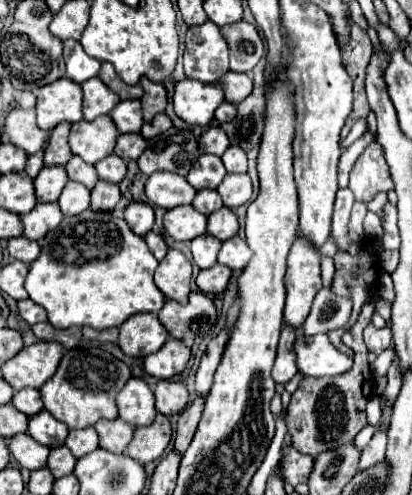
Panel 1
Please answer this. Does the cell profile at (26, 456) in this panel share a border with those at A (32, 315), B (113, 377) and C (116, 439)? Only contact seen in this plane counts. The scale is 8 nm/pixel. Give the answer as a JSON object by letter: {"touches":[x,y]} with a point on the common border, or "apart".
{"A":"apart","B":"apart","C":"apart"}

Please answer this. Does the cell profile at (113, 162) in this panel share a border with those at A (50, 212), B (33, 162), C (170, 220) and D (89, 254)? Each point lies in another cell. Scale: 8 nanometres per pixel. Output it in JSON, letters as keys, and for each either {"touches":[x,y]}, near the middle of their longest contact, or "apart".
{"A":"apart","B":"apart","C":"apart","D":"apart"}

